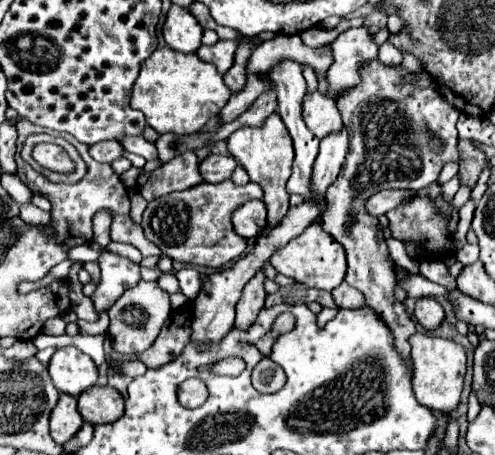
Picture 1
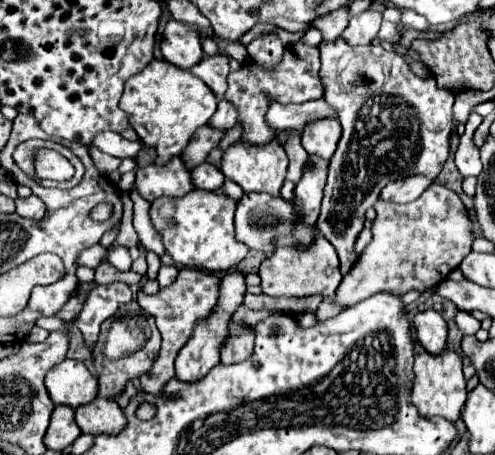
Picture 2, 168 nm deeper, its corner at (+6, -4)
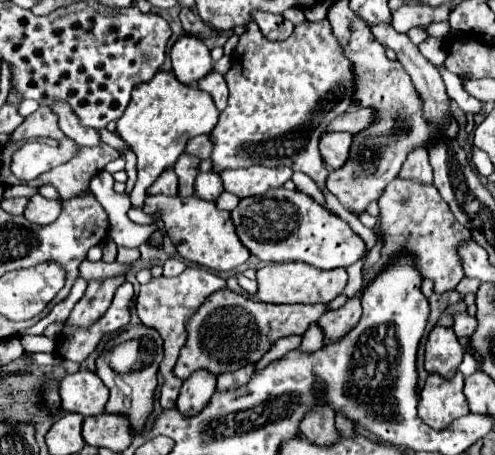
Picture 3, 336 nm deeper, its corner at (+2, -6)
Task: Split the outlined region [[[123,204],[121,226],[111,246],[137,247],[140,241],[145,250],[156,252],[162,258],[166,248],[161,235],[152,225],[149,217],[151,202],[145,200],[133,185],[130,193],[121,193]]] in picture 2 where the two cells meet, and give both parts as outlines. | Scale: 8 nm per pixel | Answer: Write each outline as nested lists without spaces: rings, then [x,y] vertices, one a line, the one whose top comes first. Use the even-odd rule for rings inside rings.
[[[133,185],[129,195],[133,202],[133,226],[139,241],[145,250],[156,252],[162,258],[164,252],[166,252],[166,248],[164,248],[161,235],[153,227],[151,218],[149,217],[151,202],[148,202],[148,200],[145,200],[140,195],[135,185]]]
[[[121,193],[123,204],[121,226],[118,235],[111,246],[126,246],[127,248],[137,247],[139,241],[136,230],[133,226],[133,202],[128,193]]]

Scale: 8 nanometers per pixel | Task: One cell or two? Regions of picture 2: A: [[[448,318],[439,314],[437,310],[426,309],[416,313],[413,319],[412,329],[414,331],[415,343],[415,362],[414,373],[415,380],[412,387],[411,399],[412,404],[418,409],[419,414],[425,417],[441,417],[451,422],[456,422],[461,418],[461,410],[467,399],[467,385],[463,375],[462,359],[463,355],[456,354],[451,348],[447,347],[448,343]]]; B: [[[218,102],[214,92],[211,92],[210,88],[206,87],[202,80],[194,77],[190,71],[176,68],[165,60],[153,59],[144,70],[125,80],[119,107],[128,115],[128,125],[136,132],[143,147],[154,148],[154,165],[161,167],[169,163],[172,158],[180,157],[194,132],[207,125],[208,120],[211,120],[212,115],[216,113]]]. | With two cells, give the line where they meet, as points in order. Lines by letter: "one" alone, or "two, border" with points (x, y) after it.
A: two, border (416, 342), (434, 355), (448, 348)
B: one

